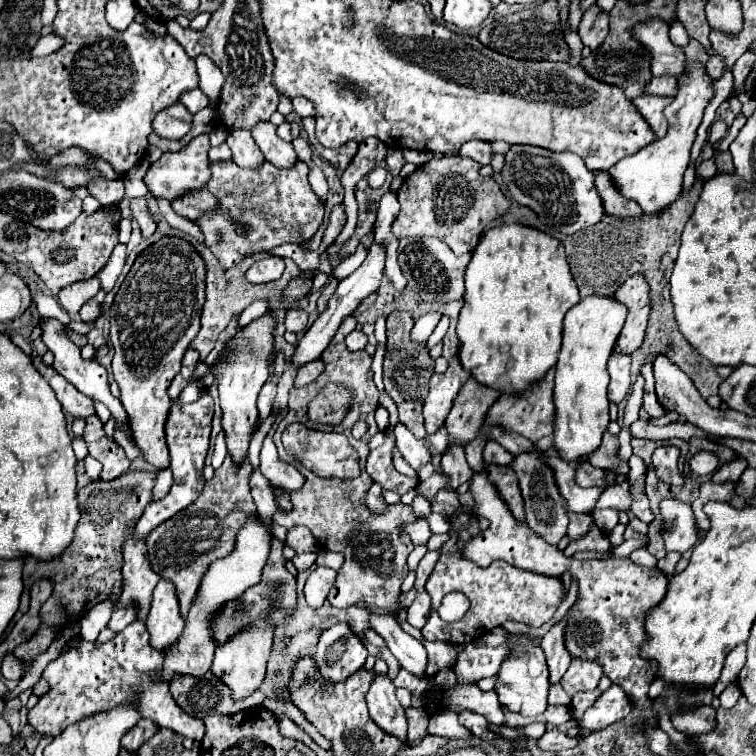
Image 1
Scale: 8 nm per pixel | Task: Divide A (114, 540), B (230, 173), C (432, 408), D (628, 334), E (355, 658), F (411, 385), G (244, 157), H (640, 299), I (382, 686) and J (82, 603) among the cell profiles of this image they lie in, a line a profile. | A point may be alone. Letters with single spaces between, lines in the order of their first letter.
A J
B
C
D H
E
F
G
I

